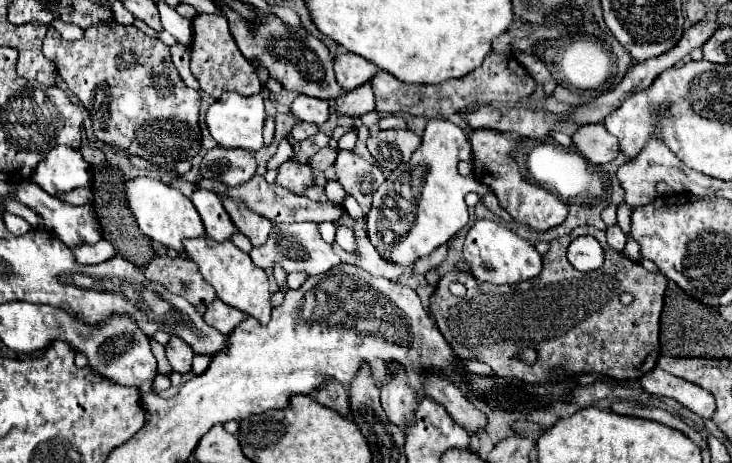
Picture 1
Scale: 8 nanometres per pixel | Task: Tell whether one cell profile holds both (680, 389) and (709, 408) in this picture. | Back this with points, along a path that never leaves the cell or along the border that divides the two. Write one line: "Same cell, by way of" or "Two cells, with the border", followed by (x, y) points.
Same cell, by way of (696, 400)

